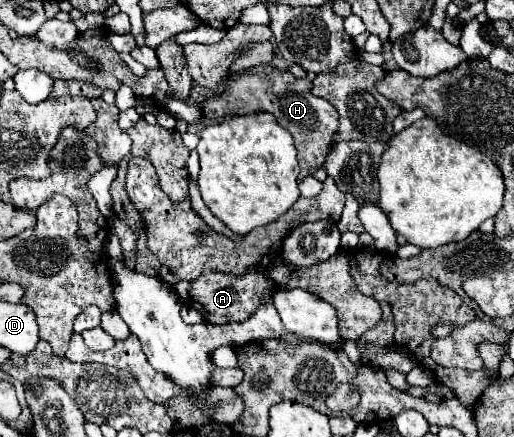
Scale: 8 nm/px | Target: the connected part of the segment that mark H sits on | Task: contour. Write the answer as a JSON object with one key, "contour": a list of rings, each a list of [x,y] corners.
{"contour":[[[264,63],[254,69],[230,73],[224,93],[214,95],[204,103],[202,115],[206,119],[220,121],[230,115],[246,115],[246,113],[258,113],[258,111],[272,113],[276,121],[294,137],[294,143],[298,149],[298,163],[302,169],[298,175],[298,181],[302,181],[304,177],[314,175],[318,167],[322,167],[332,147],[332,135],[338,129],[336,109],[326,99],[314,97],[310,89],[312,89],[310,79],[296,79],[290,71],[280,71],[272,63]]]}

